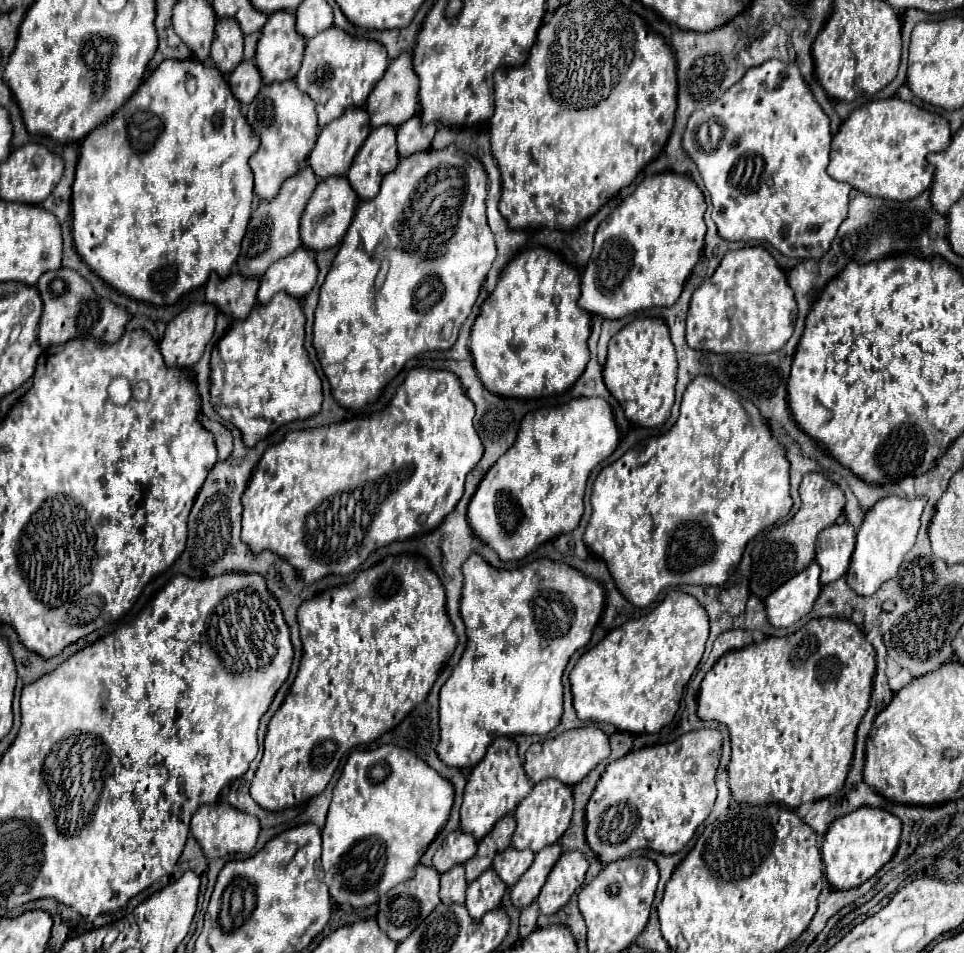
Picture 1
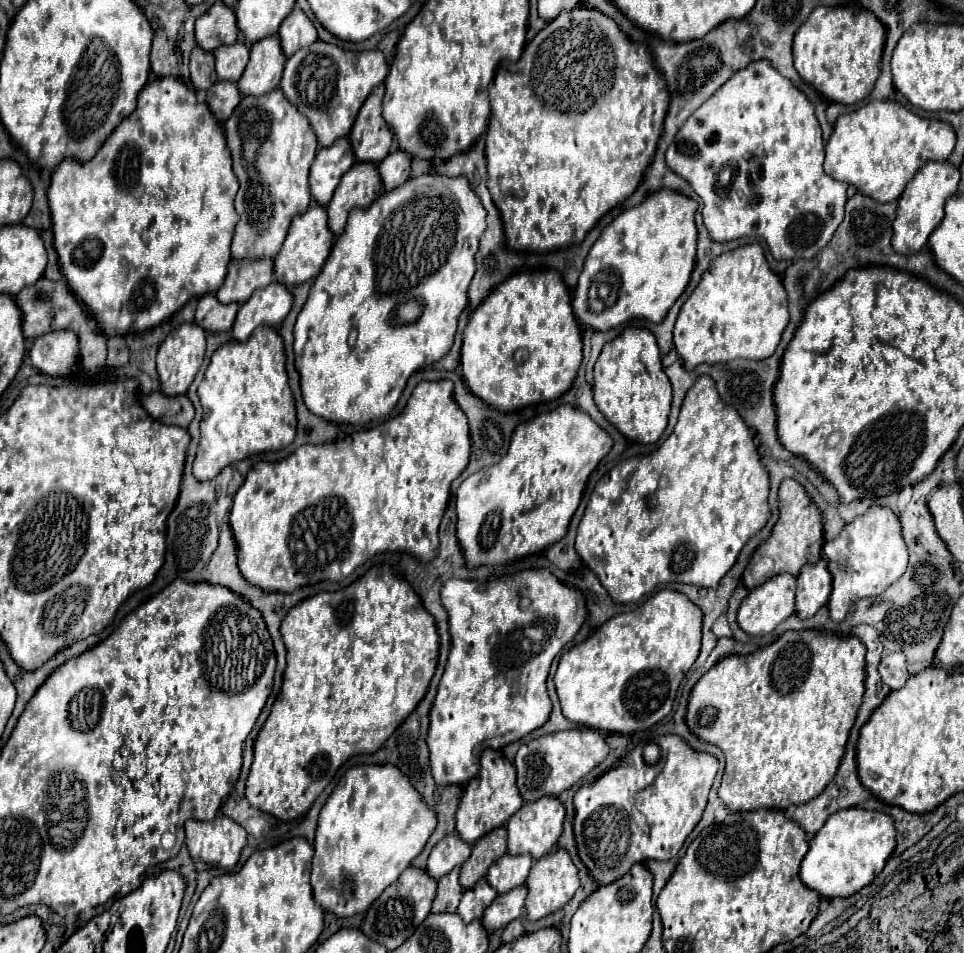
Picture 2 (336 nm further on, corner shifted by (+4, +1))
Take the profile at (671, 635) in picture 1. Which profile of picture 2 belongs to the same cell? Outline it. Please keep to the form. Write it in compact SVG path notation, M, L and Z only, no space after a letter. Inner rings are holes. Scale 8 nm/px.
M661 589L639 609L609 619L559 661L553 681L563 715L611 733L635 733L659 723L671 713L679 683L699 655L701 627L701 609L673 589Z

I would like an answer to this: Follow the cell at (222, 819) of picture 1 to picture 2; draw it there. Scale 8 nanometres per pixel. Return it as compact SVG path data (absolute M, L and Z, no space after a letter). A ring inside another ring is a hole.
M219 813L215 819L211 821L197 821L197 819L187 819L185 821L185 843L189 849L189 855L197 867L197 871L209 869L209 865L217 865L223 869L233 869L239 861L241 849L247 845L247 831L235 823L233 819L225 817L223 813Z

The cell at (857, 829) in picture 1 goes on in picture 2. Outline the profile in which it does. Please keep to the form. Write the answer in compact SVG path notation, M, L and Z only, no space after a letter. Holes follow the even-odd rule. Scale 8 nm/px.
M867 809L837 811L813 837L799 875L807 887L819 891L823 897L849 897L869 885L881 873L893 849L895 827L889 815Z

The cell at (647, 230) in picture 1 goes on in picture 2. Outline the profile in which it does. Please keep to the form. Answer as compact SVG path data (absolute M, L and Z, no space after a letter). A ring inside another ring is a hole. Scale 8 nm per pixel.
M669 189L651 193L641 205L623 211L591 247L573 295L579 323L607 331L629 319L661 323L669 307L685 291L695 267L697 203Z

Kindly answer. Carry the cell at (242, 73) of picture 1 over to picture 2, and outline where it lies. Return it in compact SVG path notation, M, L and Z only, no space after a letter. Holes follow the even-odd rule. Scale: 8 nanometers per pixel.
M217 81L207 91L207 105L219 121L229 119L229 115L239 105L239 101L241 101L241 93L235 81Z

